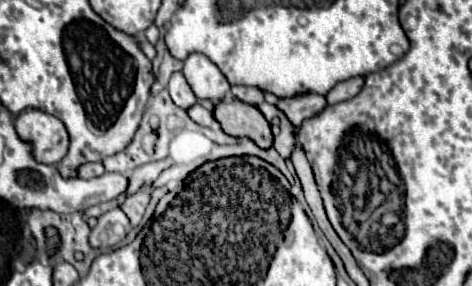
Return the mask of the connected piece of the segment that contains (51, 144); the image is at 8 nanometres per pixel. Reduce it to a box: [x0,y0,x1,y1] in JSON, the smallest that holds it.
[16,109,68,165]

